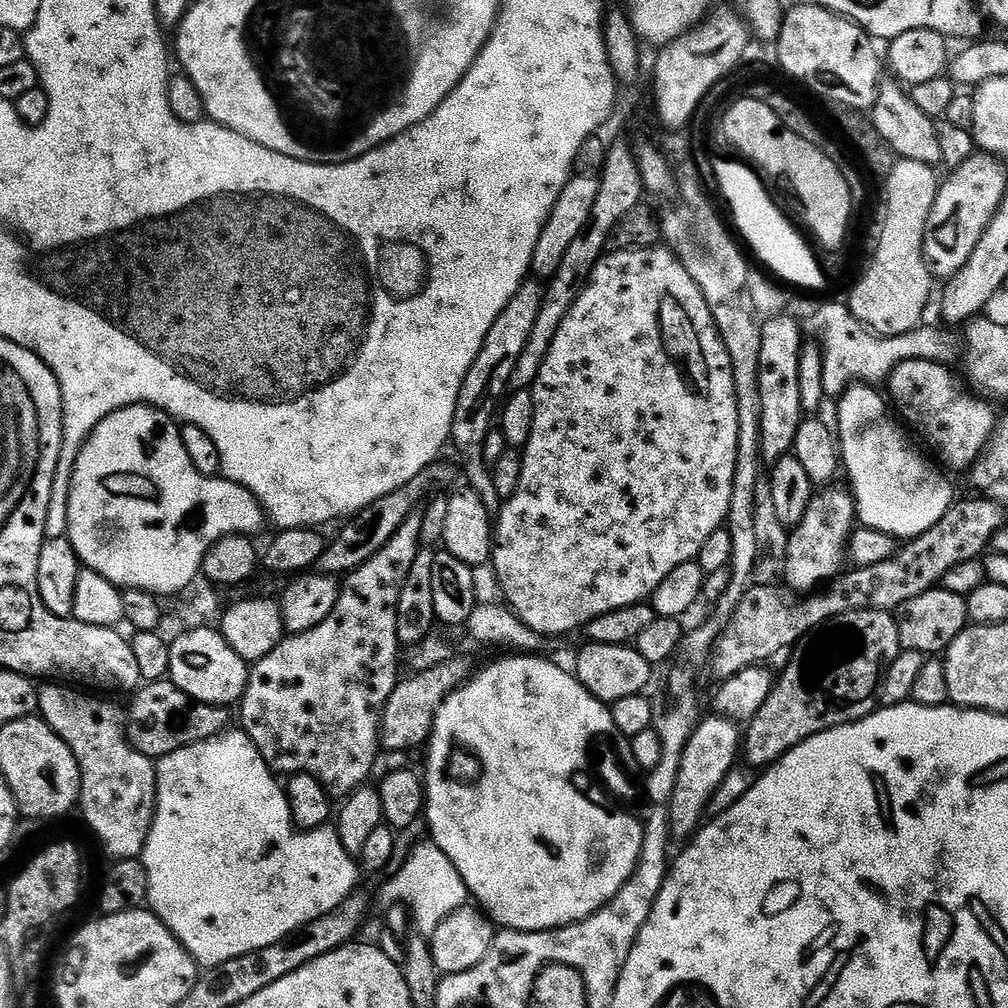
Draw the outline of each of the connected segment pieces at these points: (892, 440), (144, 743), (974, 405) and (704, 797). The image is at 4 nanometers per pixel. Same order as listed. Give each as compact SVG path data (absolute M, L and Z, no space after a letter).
M857 383L839 397L842 468L845 473L848 471L847 483L856 497L859 523L907 542L926 534L951 510L952 484L931 459L928 461L908 441L909 433L900 429L901 421L888 413L889 401L875 391L867 383Z
M165 678L143 685L131 697L132 705L126 708L126 727L132 747L142 754L159 758L166 754L174 754L174 750L182 750L186 746L194 746L198 742L206 742L210 738L229 731L232 716L227 707L219 704L203 704L187 696L171 679Z
M930 360L904 361L888 377L886 388L892 391L891 403L900 407L899 415L912 423L911 431L916 431L936 451L935 459L945 469L968 470L983 456L996 433L998 415L987 399L965 387L961 377L956 377L952 372L949 365Z
M717 714L701 719L696 725L690 742L684 747L680 766L676 769L676 784L670 790L670 801L667 805L668 823L673 837L696 835L705 819L704 811L712 800L712 795L724 784L724 779L732 772L736 764L736 756L742 752L742 728L735 720Z

